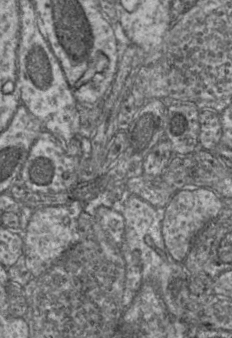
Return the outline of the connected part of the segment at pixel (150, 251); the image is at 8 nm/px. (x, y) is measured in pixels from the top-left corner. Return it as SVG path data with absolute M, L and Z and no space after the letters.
M130 195L124 201L122 215L125 219L123 242L120 246L126 266L125 291L123 305L127 308L143 282L152 282L158 289L169 314L185 321L185 313L172 290L175 280L189 278L184 262L176 261L168 252L162 235L162 211L136 195Z

